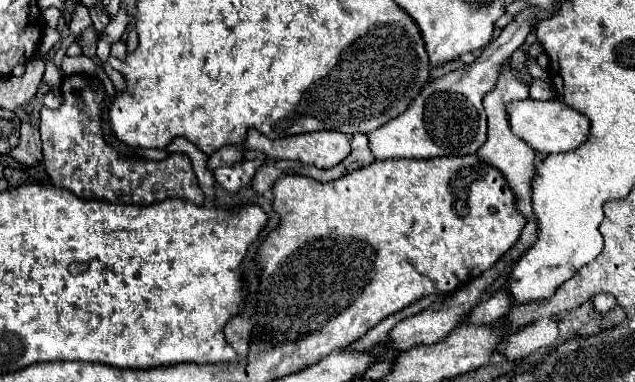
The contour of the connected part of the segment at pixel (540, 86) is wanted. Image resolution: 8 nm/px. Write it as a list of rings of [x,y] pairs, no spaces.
[[[533,80],[531,90],[529,90],[529,98],[533,98],[533,100],[549,100],[549,98],[555,98],[555,90],[545,80]]]

